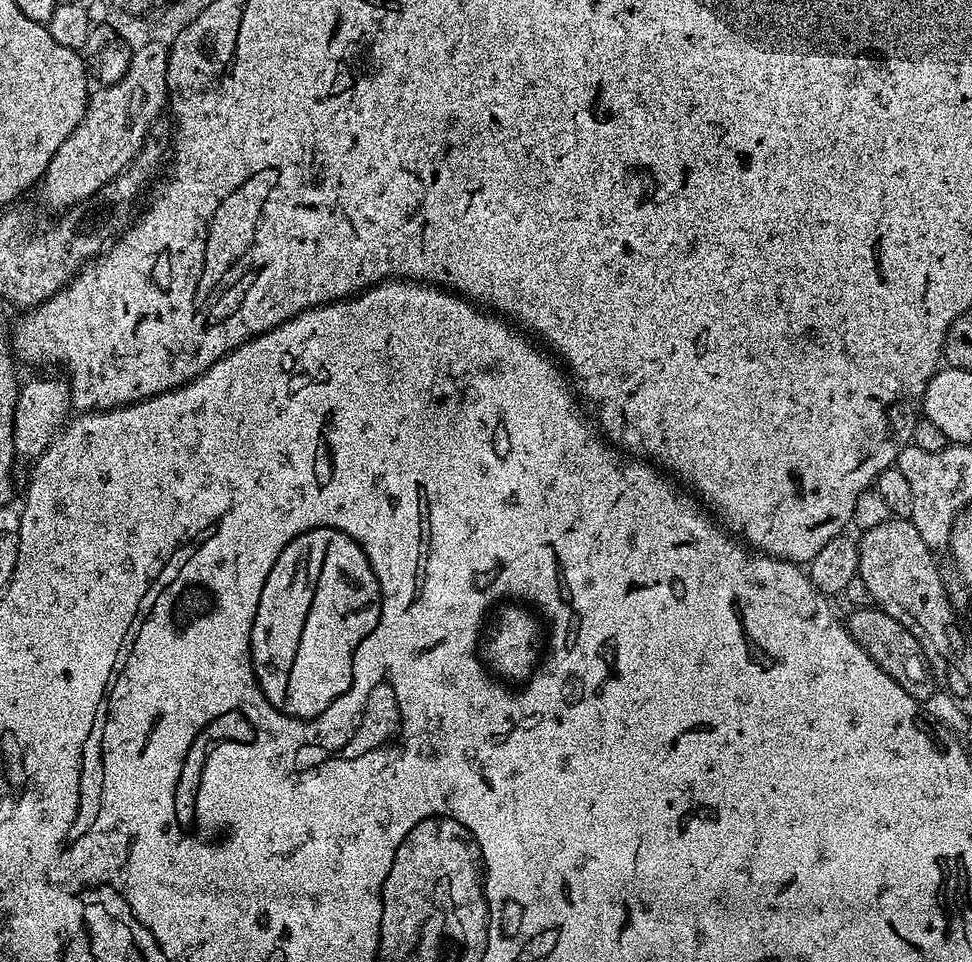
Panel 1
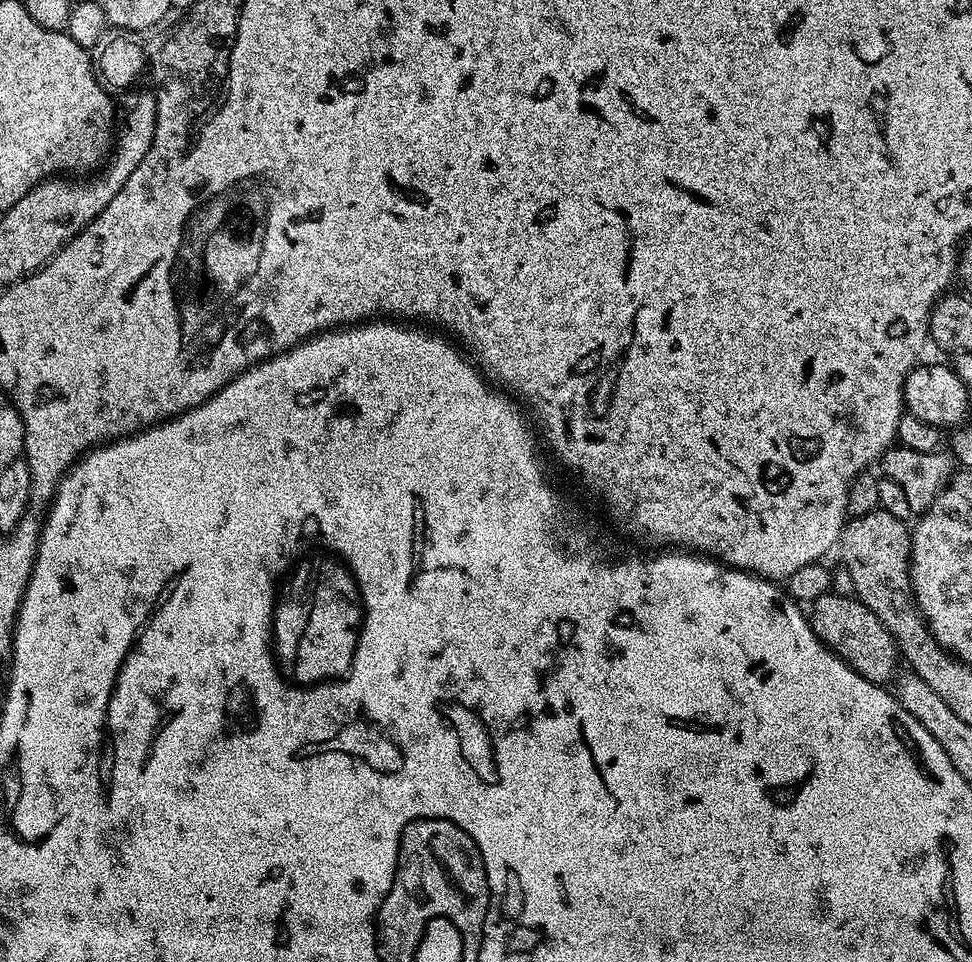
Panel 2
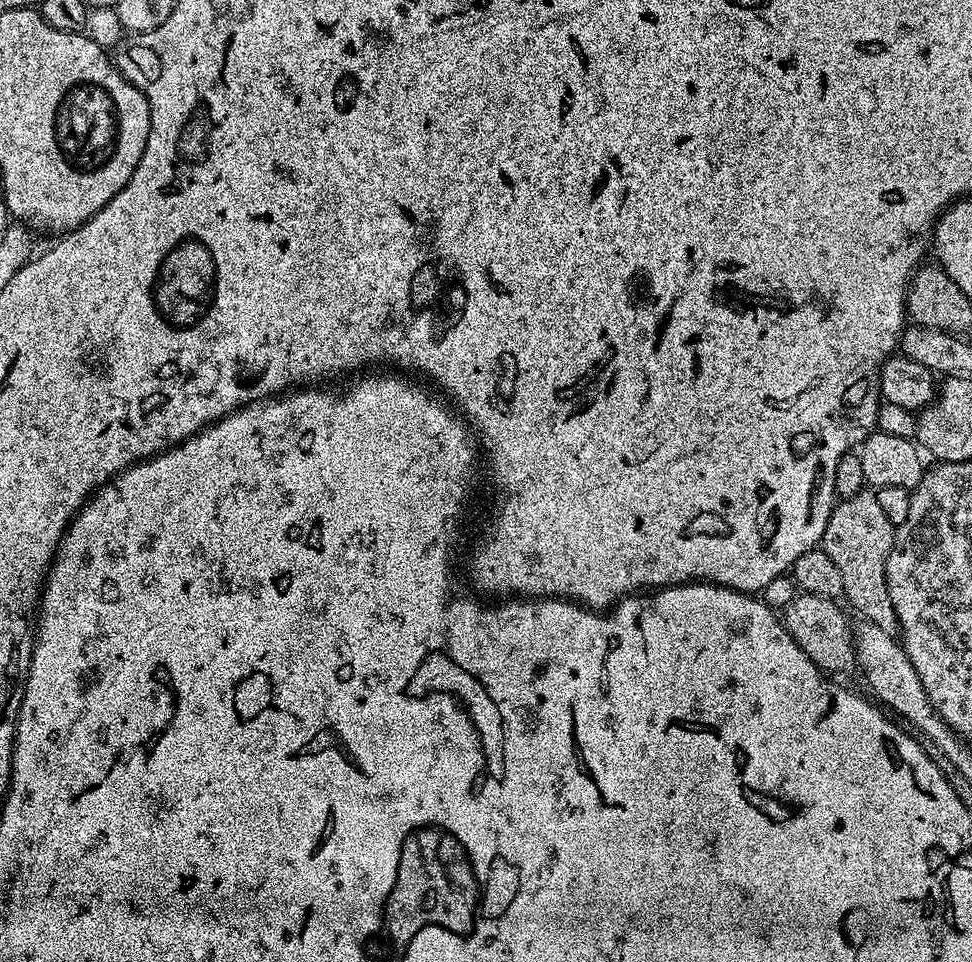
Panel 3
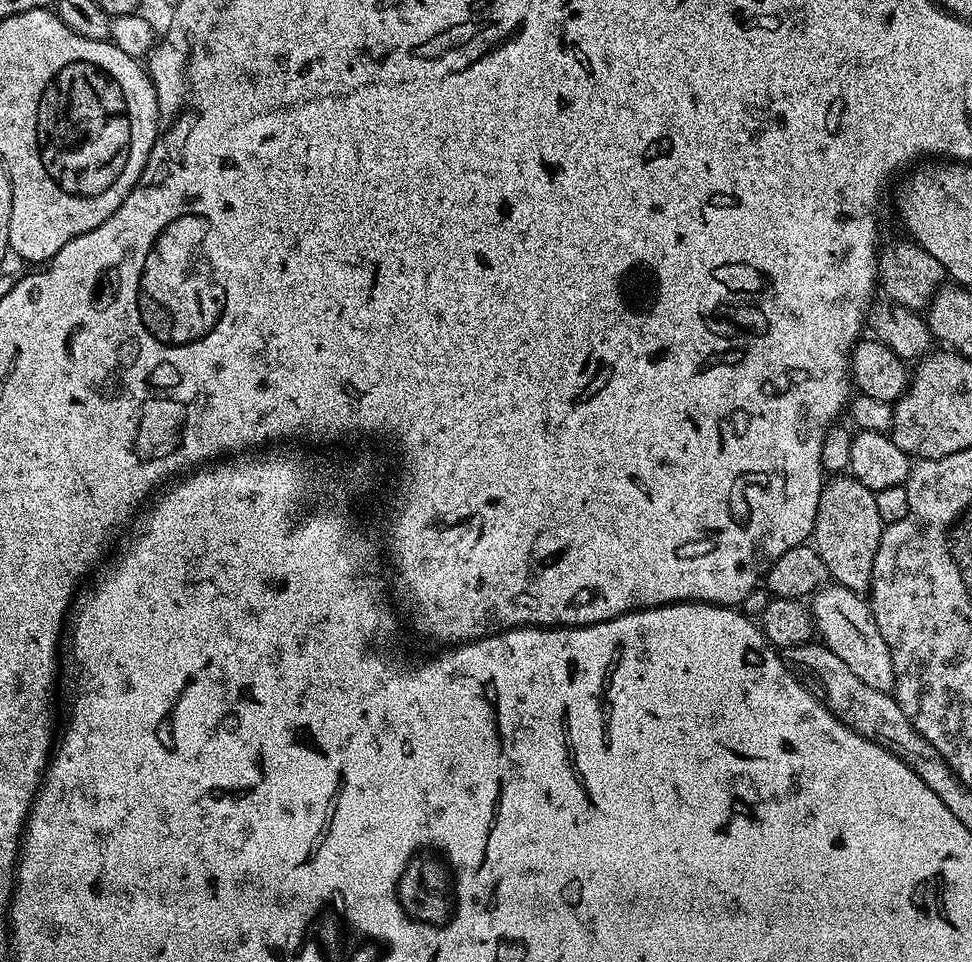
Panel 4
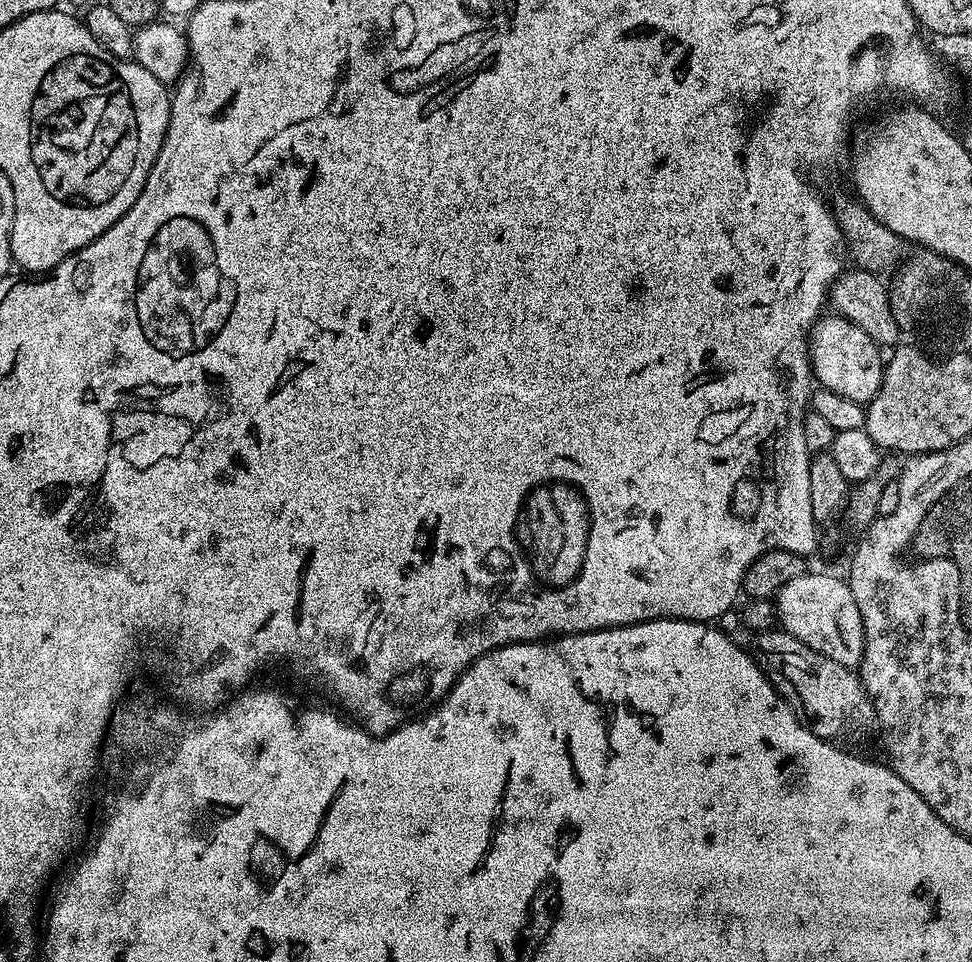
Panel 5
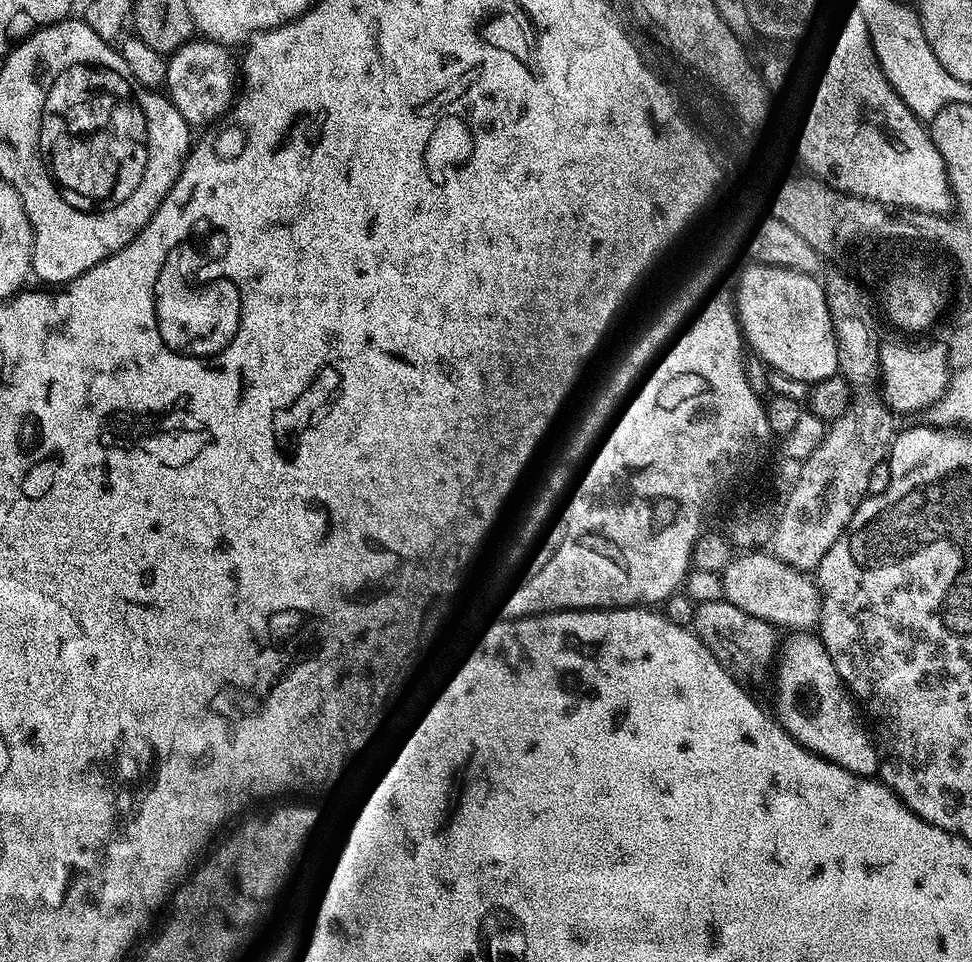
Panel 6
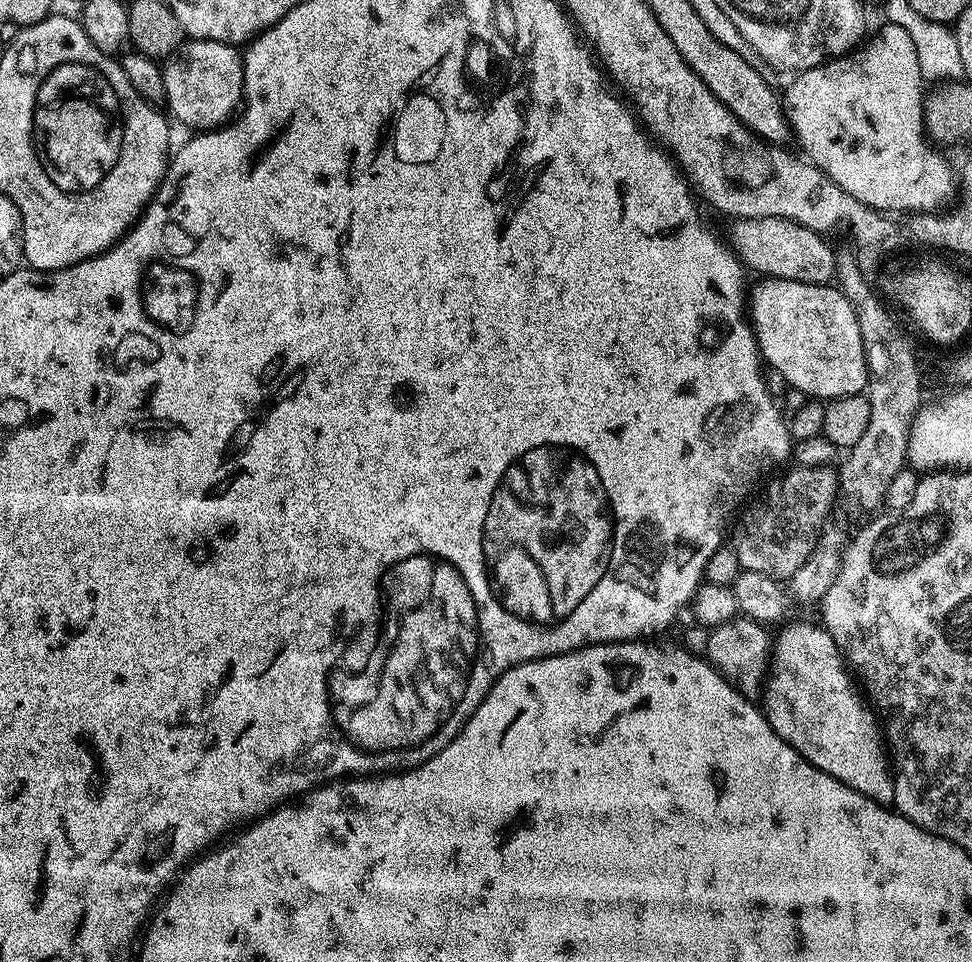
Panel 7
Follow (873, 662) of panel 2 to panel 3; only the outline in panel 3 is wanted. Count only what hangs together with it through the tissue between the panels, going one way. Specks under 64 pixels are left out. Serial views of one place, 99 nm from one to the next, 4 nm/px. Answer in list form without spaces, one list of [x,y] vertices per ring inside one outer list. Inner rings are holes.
[[[799,593],[795,599],[783,608],[781,613],[781,620],[784,623],[784,628],[794,638],[798,646],[802,648],[803,653],[806,654],[811,661],[814,661],[816,667],[821,671],[836,674],[832,672],[842,672],[848,674],[850,672],[856,672],[858,665],[856,662],[856,649],[854,643],[854,630],[852,625],[846,616],[847,611],[836,600],[826,599],[825,597],[819,597],[809,593]]]

